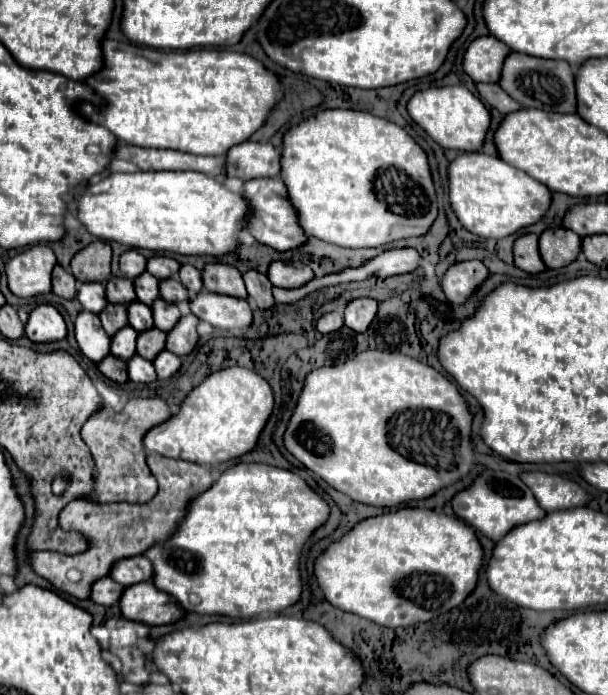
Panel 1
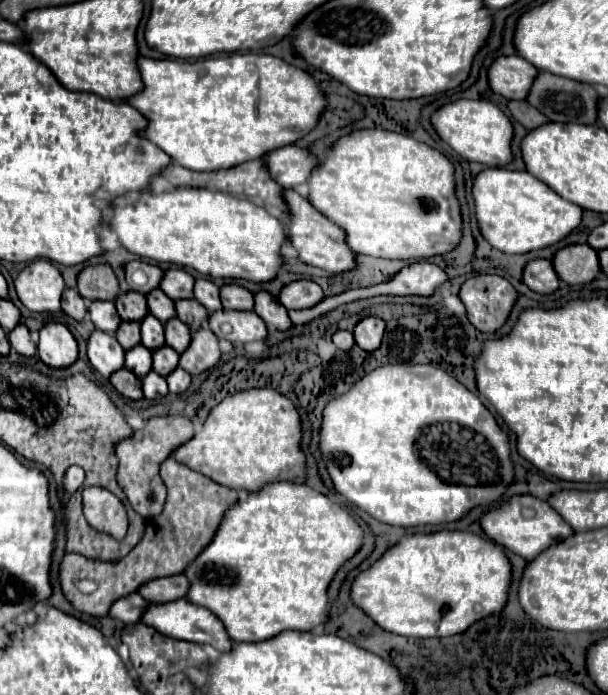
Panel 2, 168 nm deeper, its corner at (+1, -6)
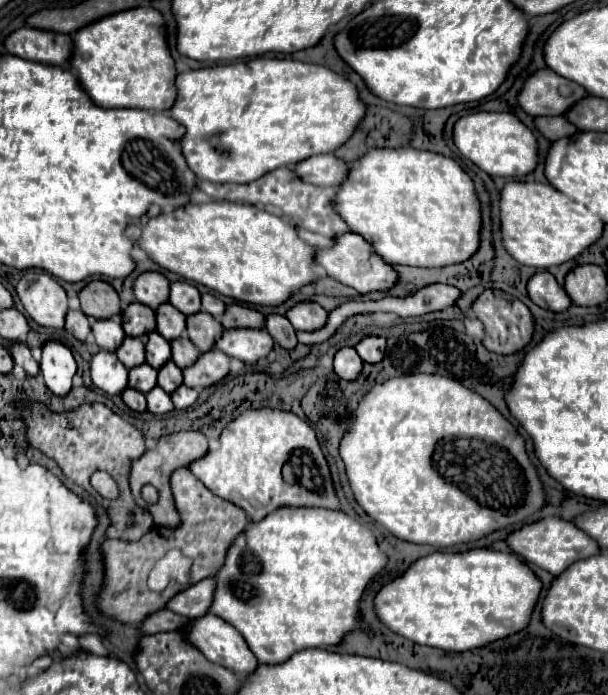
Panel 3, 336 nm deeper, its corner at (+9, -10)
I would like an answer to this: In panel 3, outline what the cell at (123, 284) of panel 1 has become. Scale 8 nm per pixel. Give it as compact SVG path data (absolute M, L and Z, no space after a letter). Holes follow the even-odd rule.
M130 303L124 311L122 311L122 327L126 335L132 337L140 337L146 335L150 331L156 329L156 317L154 311L142 303Z

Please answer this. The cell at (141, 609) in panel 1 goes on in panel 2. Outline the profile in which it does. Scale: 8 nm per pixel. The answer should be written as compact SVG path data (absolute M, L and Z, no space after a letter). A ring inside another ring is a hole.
M178 599L174 603L164 603L164 605L152 603L148 607L148 611L144 613L142 623L148 623L150 627L158 627L158 631L168 637L176 637L176 639L192 641L192 643L200 643L200 645L212 645L220 653L228 653L232 649L232 639L224 627L224 623L216 615L212 615L212 611L208 611L206 607L198 607L188 599Z

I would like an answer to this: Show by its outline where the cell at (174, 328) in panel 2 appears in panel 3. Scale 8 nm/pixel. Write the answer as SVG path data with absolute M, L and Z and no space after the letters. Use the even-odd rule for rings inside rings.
M182 335L182 339L174 339L174 341L170 341L170 347L172 347L172 361L180 367L180 369L186 369L186 367L190 367L196 359L198 359L198 351L196 351L196 347L192 345L192 341L186 337L186 335Z

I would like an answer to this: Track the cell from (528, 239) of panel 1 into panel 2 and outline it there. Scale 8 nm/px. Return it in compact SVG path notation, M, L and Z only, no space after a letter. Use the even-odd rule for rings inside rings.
M534 259L526 265L524 283L540 295L550 295L560 287L560 279L554 271L554 265L546 259Z

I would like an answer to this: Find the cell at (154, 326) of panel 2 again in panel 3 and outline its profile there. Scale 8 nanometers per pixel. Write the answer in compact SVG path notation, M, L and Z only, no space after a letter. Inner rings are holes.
M156 331L148 333L144 347L146 347L146 363L154 369L160 369L170 359L170 343Z

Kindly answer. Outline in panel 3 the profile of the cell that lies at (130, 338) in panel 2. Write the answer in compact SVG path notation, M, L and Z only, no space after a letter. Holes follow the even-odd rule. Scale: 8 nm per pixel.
M126 337L124 343L116 349L118 359L128 367L136 367L144 363L144 339L142 337Z

